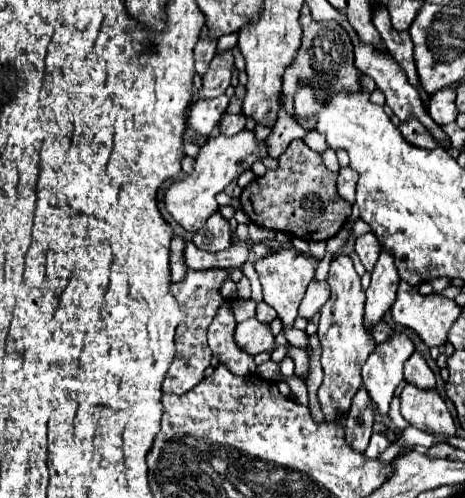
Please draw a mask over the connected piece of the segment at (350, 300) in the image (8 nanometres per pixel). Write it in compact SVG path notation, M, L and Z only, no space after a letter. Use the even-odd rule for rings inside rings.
M339 255L331 261L331 269L327 275L327 283L331 287L331 299L321 309L319 319L319 343L321 343L321 365L323 365L323 383L317 391L323 415L327 421L333 421L339 411L347 413L353 401L353 395L361 387L361 367L365 359L373 353L373 339L363 329L363 305L365 305L365 289L361 285L361 277L357 275L351 257Z

